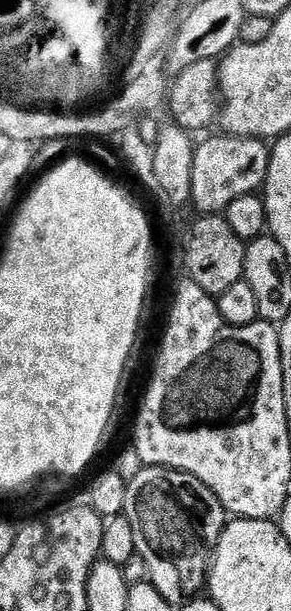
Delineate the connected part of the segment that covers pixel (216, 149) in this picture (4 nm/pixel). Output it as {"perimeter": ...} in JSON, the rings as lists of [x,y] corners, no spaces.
{"perimeter":[[[218,132],[215,138],[199,141],[192,160],[190,202],[199,215],[221,215],[240,196],[261,191],[266,185],[271,147],[261,138],[240,138],[237,134]]]}

